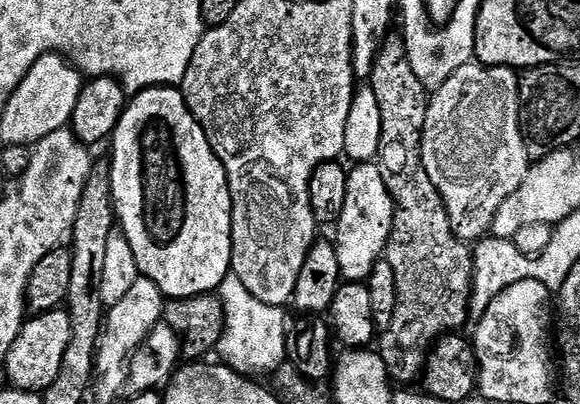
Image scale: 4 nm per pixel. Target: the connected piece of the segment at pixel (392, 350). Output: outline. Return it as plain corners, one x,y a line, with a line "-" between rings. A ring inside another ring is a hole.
389,34
385,41
381,44
381,49
377,55
377,61
373,67
373,75
371,77
371,87
374,90
375,98
378,99
378,106
380,117
382,119
382,133
379,134
378,148
375,153
375,163
381,169
383,174
383,182
387,182
387,190
393,199
393,229
389,235
389,244
385,248
384,259
391,262
391,270
395,270
395,294
397,301
395,302
395,314
391,318
391,322
380,333
379,344
381,340
381,348
379,347
379,354
382,358
395,358
395,364
399,358
405,356
407,350
411,350
415,346
415,342
419,340
423,328
427,326
435,326
439,335
453,334
458,331
457,328
465,319
470,319
471,313
469,311
469,298
473,294
473,252
470,245
466,241
460,240
453,232
451,226
451,218
449,212
445,208
445,199
439,194
439,190
431,182
431,178
425,173
425,163
421,161
421,135
423,134
423,126
427,118
427,110
429,109
430,93
423,86
423,82
419,82
419,78
415,78
415,72
411,70
411,62
407,62
407,50
405,49
405,37
400,34

